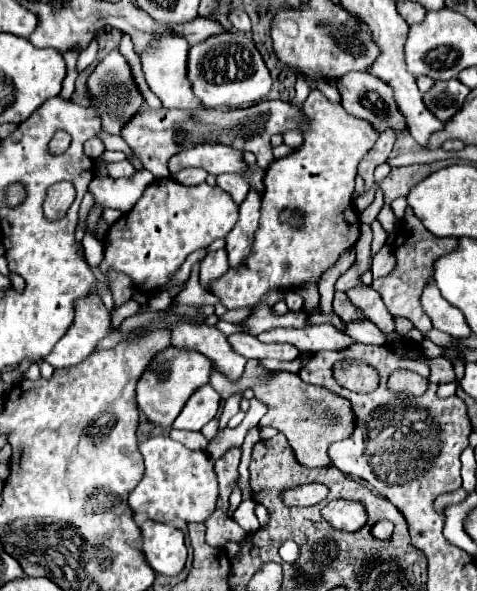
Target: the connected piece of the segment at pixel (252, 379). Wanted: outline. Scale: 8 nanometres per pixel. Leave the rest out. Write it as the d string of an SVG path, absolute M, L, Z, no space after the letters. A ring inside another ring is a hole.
M249 360L247 366L245 366L243 376L237 382L227 380L223 374L213 370L211 386L221 394L221 398L229 398L231 394L241 392L245 388L255 390L255 396L269 406L269 412L261 418L259 426L273 426L275 430L283 432L287 436L287 440L289 440L297 460L303 466L309 466L309 468L329 466L331 464L331 460L327 456L329 444L337 442L337 440L349 438L353 428L355 428L355 414L353 414L351 404L345 398L339 398L337 394L329 392L323 386L307 384L297 374L291 374L291 372L271 372L259 360ZM323 406L339 406L339 410L343 412L343 422L339 422L339 428L331 428L331 426L325 424L325 420L321 418Z

